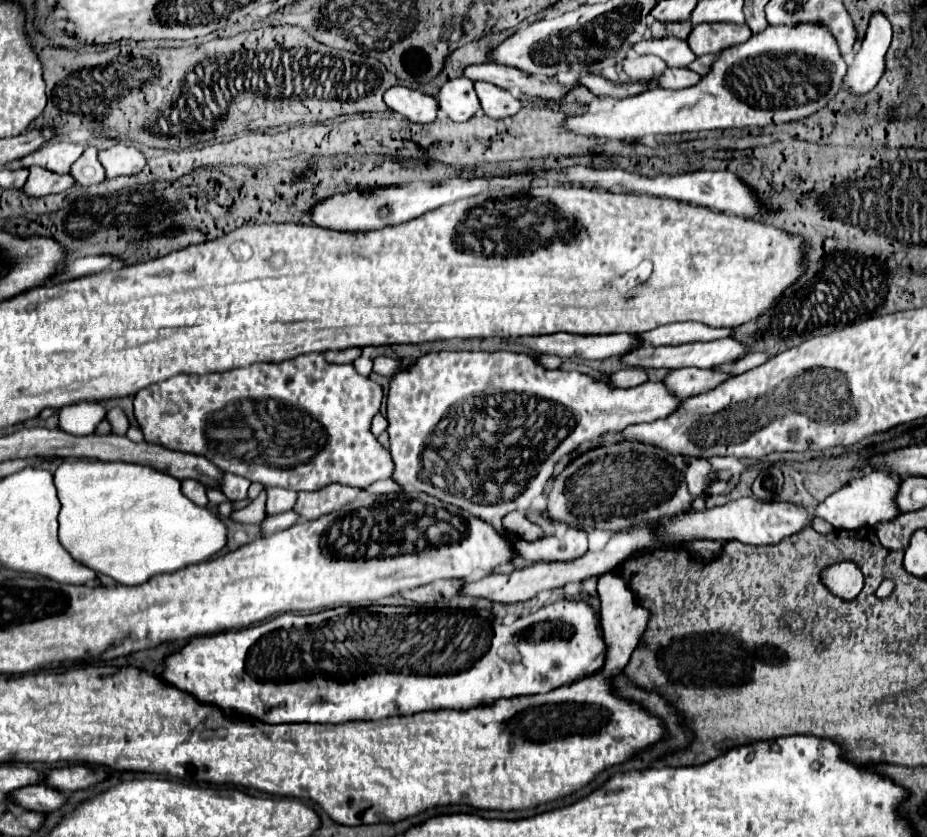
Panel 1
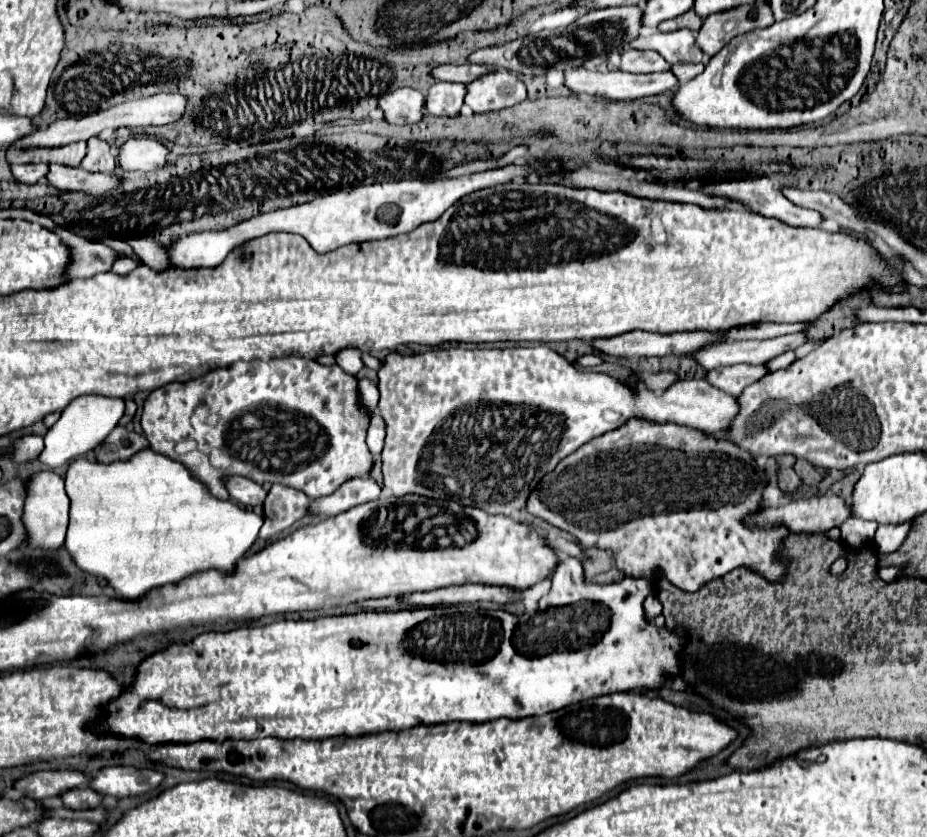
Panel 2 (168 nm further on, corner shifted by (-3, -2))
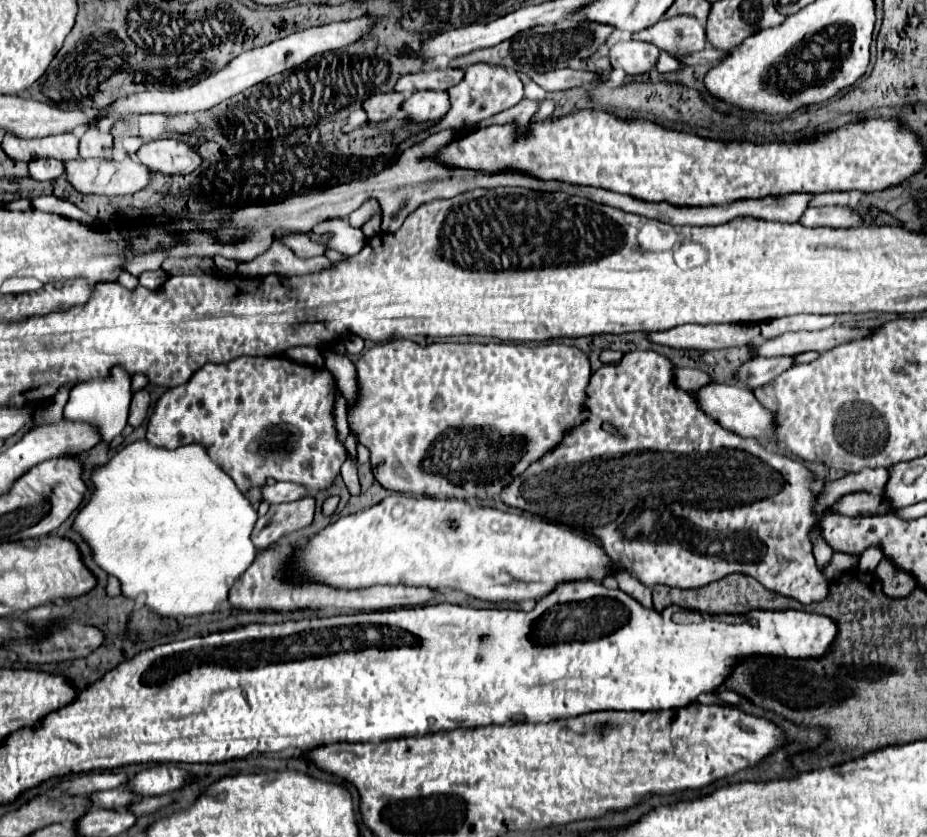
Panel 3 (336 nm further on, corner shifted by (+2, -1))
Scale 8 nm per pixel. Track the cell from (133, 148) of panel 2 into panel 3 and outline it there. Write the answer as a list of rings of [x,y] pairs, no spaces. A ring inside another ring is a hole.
[[[159,139],[143,143],[135,159],[149,167],[151,171],[163,175],[185,175],[199,167],[201,157],[191,151],[191,147],[179,139]]]

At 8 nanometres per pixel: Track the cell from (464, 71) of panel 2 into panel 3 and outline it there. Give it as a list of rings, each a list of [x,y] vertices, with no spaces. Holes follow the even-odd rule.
[[[427,69],[427,71],[419,71],[413,75],[403,75],[397,85],[395,91],[401,93],[413,93],[413,91],[421,91],[421,89],[441,89],[447,91],[449,87],[457,85],[463,79],[463,69]]]

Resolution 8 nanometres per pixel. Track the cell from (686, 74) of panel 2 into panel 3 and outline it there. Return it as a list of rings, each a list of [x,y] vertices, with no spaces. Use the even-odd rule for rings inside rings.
[[[661,51],[659,61],[657,61],[657,65],[655,65],[655,69],[657,69],[659,73],[675,73],[675,71],[681,71],[681,69],[685,69],[685,67],[687,67],[687,65],[683,65],[679,59],[675,59],[675,57],[671,57],[671,55],[663,53],[663,51]]]

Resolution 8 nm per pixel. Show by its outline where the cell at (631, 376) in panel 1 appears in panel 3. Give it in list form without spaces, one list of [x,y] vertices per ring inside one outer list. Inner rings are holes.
[[[673,369],[673,377],[675,377],[675,385],[683,391],[699,389],[711,381],[709,375],[699,369]]]

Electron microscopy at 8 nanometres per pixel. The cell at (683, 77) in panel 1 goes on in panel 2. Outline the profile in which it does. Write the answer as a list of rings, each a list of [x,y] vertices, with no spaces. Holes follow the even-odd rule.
[[[574,68],[564,72],[564,84],[578,94],[590,94],[590,96],[600,96],[606,100],[638,100],[638,98],[648,98],[666,90],[674,90],[678,80],[674,74],[668,72],[658,72],[658,74],[630,74],[630,72],[590,72],[586,68]]]

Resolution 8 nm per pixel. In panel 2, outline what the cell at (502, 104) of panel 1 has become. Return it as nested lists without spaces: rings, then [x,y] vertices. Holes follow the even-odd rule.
[[[492,70],[466,86],[464,102],[474,112],[492,112],[526,100],[526,86],[506,70]]]

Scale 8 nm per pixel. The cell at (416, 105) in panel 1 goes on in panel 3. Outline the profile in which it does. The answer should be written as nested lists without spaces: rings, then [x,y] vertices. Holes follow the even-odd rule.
[[[397,91],[379,93],[379,95],[369,97],[369,99],[363,103],[363,109],[365,109],[367,115],[369,115],[369,123],[387,121],[395,111],[401,109],[405,97],[407,97],[405,93],[397,93]]]

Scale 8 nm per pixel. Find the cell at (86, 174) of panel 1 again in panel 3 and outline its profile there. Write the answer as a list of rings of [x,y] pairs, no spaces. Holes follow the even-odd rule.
[[[89,127],[79,141],[81,159],[111,159],[111,149],[113,149],[111,133],[99,131],[97,127]]]

